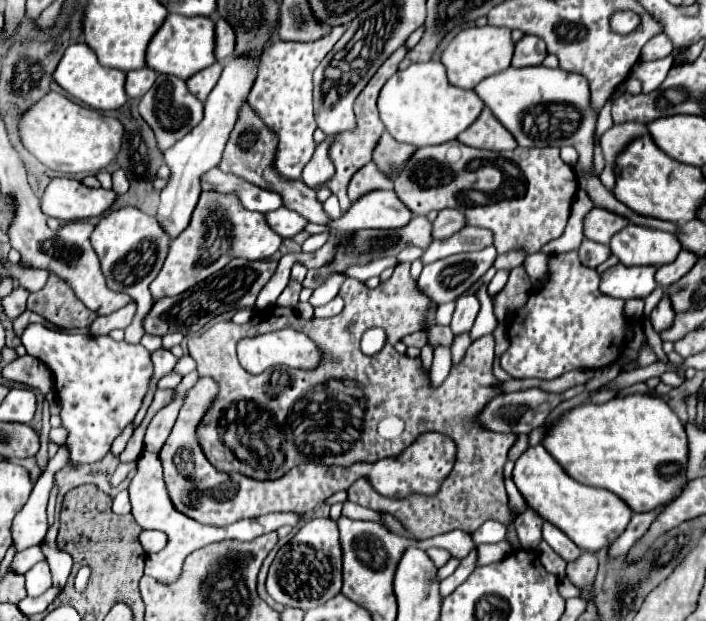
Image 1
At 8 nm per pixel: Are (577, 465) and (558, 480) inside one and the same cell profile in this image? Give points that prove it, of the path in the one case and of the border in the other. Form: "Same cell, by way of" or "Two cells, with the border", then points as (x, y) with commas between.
Two cells, with the border (541, 444), (572, 479), (590, 487), (597, 487), (615, 493), (621, 500), (625, 501), (627, 508), (630, 508), (633, 513)

